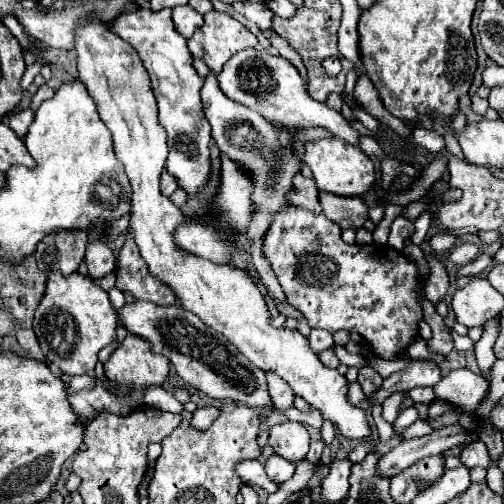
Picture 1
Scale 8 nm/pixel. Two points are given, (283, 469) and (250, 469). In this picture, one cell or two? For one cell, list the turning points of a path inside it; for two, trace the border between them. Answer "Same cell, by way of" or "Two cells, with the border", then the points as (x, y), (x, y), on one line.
Two cells, with the border (263, 466), (265, 468), (266, 474), (268, 475), (268, 478), (270, 478), (270, 480), (272, 480), (273, 483), (279, 485)

